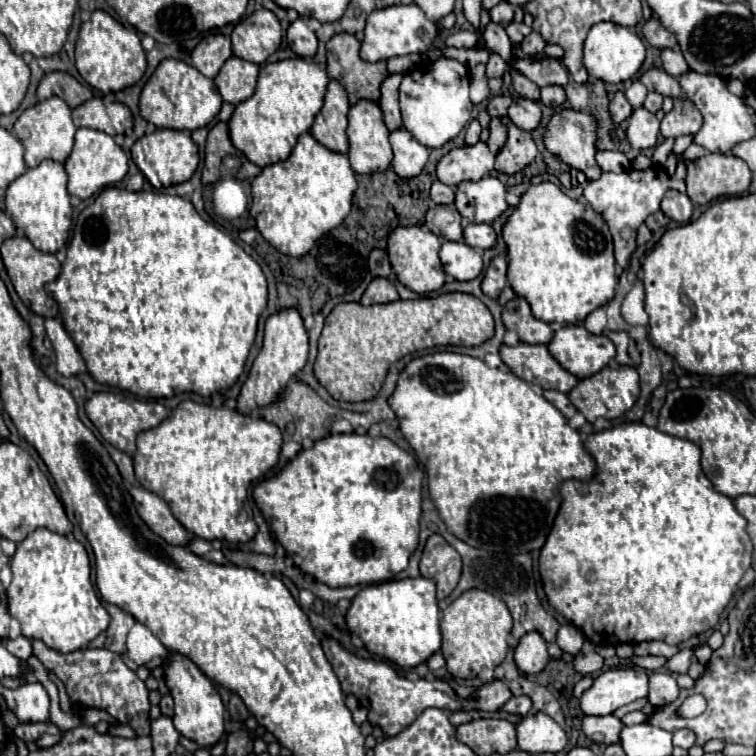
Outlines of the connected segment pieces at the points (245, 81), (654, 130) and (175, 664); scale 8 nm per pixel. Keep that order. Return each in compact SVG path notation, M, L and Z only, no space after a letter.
M230 57L216 75L214 83L224 101L238 105L252 97L252 93L256 91L256 79L258 79L256 63L244 61L240 57Z
M644 107L634 109L626 127L628 143L634 149L654 149L658 143L658 135L660 135L658 119Z
M172 653L170 661L164 665L166 683L174 699L174 727L190 741L200 747L212 747L224 733L224 703L214 687L214 683L184 655Z

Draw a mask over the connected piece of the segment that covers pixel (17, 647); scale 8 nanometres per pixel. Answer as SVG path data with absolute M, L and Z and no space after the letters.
M22 635L18 639L14 639L14 641L6 639L6 647L14 657L18 657L22 661L28 661L28 657L32 655L32 643L30 643L30 639L26 639Z

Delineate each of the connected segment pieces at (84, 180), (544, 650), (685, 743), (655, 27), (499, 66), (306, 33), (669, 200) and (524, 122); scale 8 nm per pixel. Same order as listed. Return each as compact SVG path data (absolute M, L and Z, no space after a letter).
M78 129L74 149L64 167L68 173L68 193L78 199L88 199L106 189L108 185L114 185L124 179L124 175L128 173L128 157L110 135L100 133L96 129Z
M536 631L526 633L514 651L514 659L516 659L516 665L522 673L528 673L528 675L540 673L546 667L546 663L550 661L548 643Z
M678 729L674 733L674 745L682 747L682 749L690 749L694 743L696 743L696 737L690 729Z
M648 19L644 23L644 29L642 29L646 41L656 47L656 49L674 49L678 45L676 41L676 35L670 33L668 29L664 29L664 25L658 21L658 19Z
M492 53L490 59L488 59L488 63L486 63L486 77L488 77L488 79L492 79L492 77L502 77L506 69L508 69L508 63L502 61L500 55Z
M302 17L296 19L294 23L290 23L286 39L288 39L288 45L292 47L292 51L298 53L300 57L314 57L316 55L316 47L318 47L316 35L308 29L308 25Z
M668 191L662 199L662 211L676 223L688 223L692 217L692 201L678 191Z
M522 97L514 99L514 103L508 109L508 115L518 129L524 129L528 133L532 133L542 121L540 105L536 101L528 101L528 99L522 99Z

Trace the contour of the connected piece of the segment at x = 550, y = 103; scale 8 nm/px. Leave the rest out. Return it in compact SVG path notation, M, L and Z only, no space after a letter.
M550 85L550 87L542 87L542 97L540 101L546 105L546 107L560 107L564 101L566 101L566 93L562 87L556 87L556 85Z

